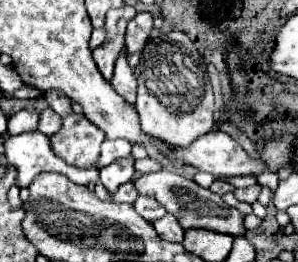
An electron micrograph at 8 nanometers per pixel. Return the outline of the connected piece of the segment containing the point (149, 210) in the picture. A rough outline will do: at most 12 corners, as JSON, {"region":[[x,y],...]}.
{"region":[[137,197],[133,207],[147,221],[157,221],[165,209],[149,197]]}

